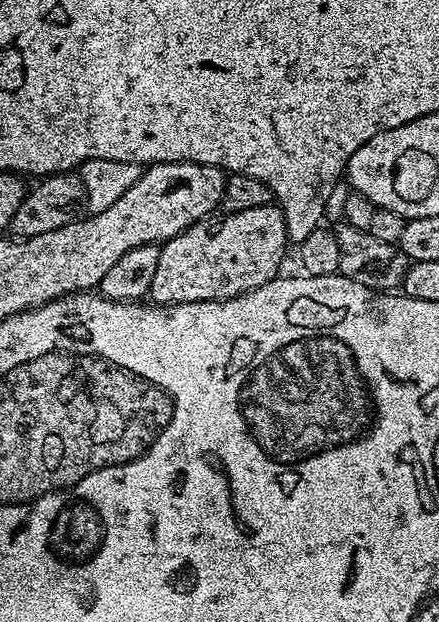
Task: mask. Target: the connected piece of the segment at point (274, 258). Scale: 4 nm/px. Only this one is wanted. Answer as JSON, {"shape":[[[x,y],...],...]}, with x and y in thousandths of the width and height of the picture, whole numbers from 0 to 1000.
{"shape":[[[617,328],[592,334],[560,334],[556,341],[515,344],[508,357],[487,357],[485,349],[460,350],[419,373],[392,379],[367,391],[364,418],[337,474],[344,487],[362,492],[399,492],[421,486],[508,486],[513,479],[535,479],[567,466],[592,463],[636,445],[642,413],[651,408],[656,384],[651,355],[640,336]]]}

